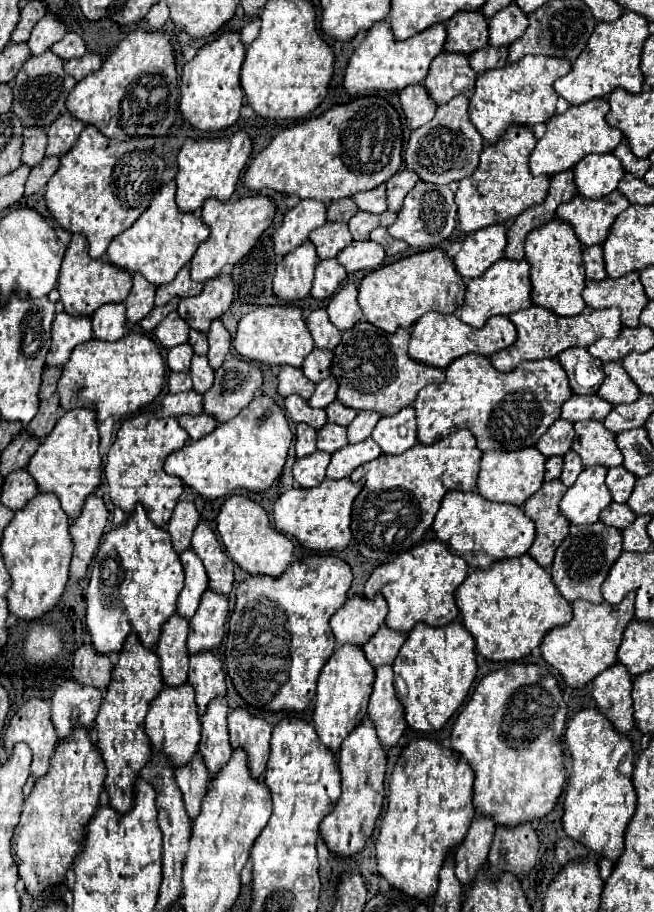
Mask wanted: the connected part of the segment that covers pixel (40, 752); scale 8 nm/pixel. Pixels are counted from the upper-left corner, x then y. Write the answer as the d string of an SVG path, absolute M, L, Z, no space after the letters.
M30 699L10 719L4 733L6 751L12 753L16 743L28 743L32 749L32 781L38 781L46 775L50 757L58 745L58 737L50 721L48 701Z

